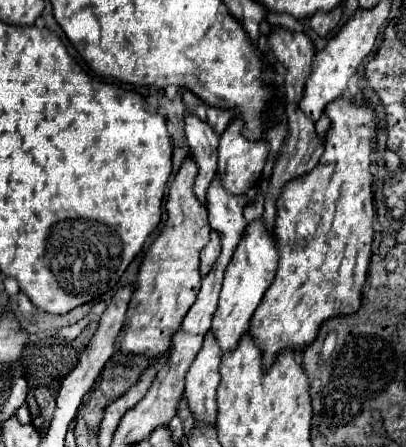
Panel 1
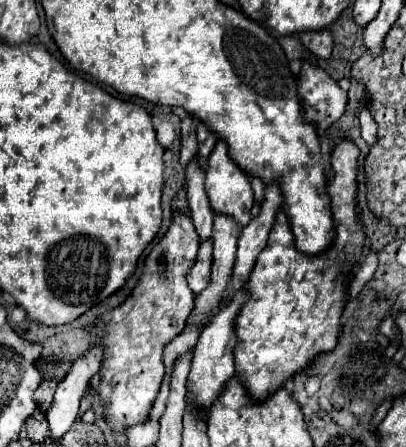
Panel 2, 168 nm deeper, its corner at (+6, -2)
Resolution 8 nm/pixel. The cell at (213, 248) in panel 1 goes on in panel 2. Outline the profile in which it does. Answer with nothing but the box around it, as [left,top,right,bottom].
[186,239,212,293]

